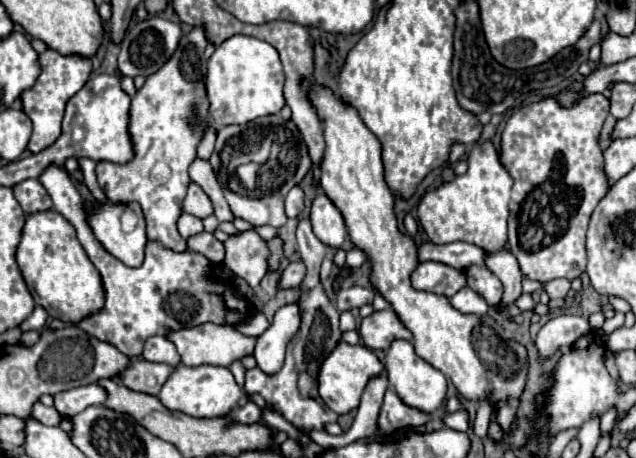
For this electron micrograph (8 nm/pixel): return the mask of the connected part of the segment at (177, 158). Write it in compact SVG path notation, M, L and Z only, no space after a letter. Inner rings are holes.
M194 28L190 34L182 36L178 50L168 60L168 64L164 64L158 72L148 76L144 86L140 90L136 90L136 94L132 96L130 122L128 122L128 134L130 134L132 150L134 150L132 160L126 162L126 164L114 164L114 162L98 162L96 164L98 184L104 190L106 198L112 204L138 202L142 206L142 212L144 212L144 218L146 218L146 224L148 224L148 240L160 242L164 248L174 250L174 252L186 252L188 250L186 240L180 238L180 234L178 234L176 222L182 216L182 202L184 202L184 196L186 196L186 188L192 182L190 176L188 176L188 168L194 162L196 148L198 148L202 136L206 134L206 130L210 126L210 114L208 114L210 104L206 100L206 88L204 88L206 62L200 62L206 44L208 44L208 40L206 40L202 28ZM156 162L166 162L170 166L170 178L162 186L156 186L150 178L150 172L152 172Z

